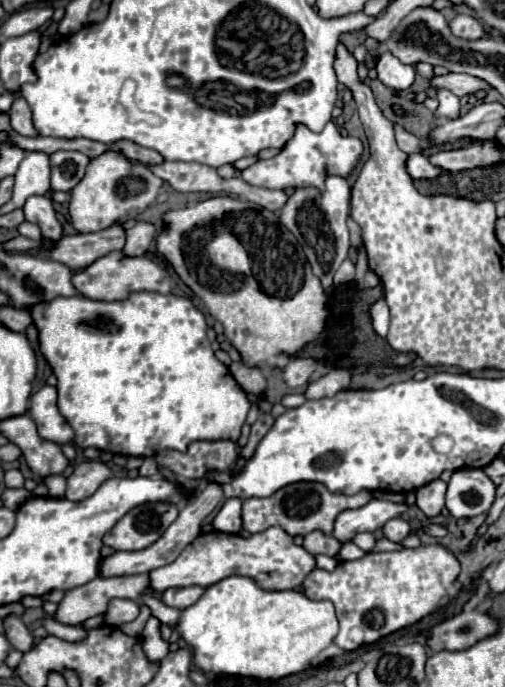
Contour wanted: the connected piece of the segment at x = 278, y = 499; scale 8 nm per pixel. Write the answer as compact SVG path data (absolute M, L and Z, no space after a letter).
M299 481L299 483L291 483L287 487L281 487L279 491L275 491L271 497L259 499L259 497L251 497L243 501L243 509L241 509L241 517L243 517L243 529L249 533L261 533L273 525L279 525L281 529L285 529L289 535L307 535L315 529L331 535L333 531L333 521L335 517L345 511L345 509L357 509L363 507L365 503L369 503L373 499L373 495L369 491L359 491L351 497L341 495L341 493L331 493L327 491L327 487L323 483L311 483L311 481Z

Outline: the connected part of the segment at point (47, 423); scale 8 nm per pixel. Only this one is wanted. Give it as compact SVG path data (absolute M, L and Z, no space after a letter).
M51 385L41 387L29 403L29 415L37 423L39 435L57 445L73 443L73 429L57 409L57 389Z

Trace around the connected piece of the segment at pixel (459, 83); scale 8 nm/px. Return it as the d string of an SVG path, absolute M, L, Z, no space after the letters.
M447 73L441 77L435 77L431 81L431 87L445 87L449 91L453 91L457 97L465 97L465 95L475 95L477 91L489 91L489 83L485 83L483 79L477 79L473 75L461 75L461 73Z

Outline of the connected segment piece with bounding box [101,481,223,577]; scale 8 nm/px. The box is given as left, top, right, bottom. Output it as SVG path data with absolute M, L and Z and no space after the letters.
M201 481L199 485L199 493L195 495L195 499L191 499L189 503L185 503L179 511L179 517L167 527L165 535L161 535L161 539L157 539L153 545L149 545L147 549L135 551L135 553L127 553L127 551L117 551L111 557L105 557L101 563L101 575L103 577L111 577L111 575L135 575L135 573L149 573L157 567L169 565L173 563L173 559L177 559L177 555L193 541L197 539L197 535L201 535L201 521L215 509L215 505L219 501L223 501L223 491L217 483L207 483Z

